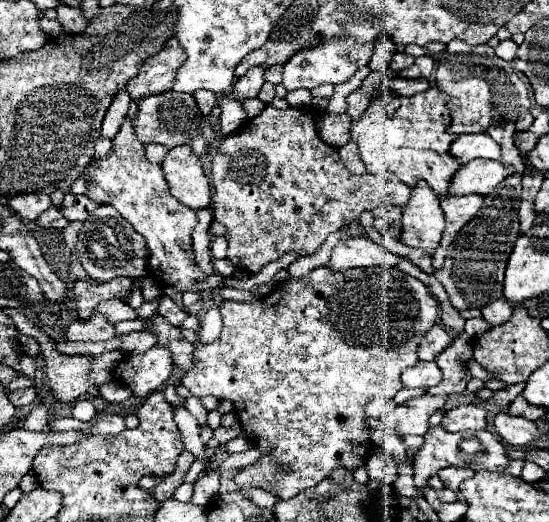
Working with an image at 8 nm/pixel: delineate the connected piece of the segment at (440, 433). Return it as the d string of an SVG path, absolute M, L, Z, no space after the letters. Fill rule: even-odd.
M440 425L428 429L424 435L424 445L414 457L414 483L420 495L424 495L424 489L428 487L428 479L438 473L444 467L464 467L468 465L470 469L486 469L486 471L504 471L512 459L506 455L506 445L494 437L490 431L476 431L476 433L448 433Z

